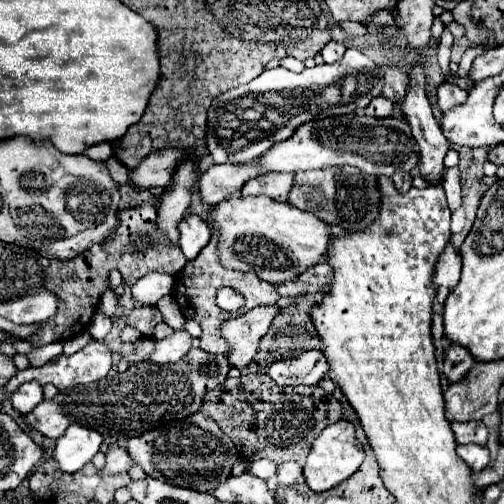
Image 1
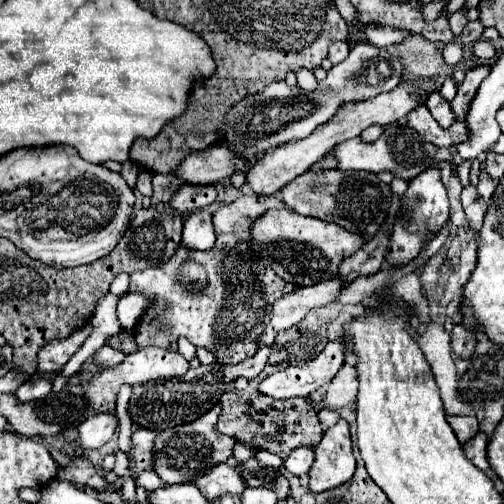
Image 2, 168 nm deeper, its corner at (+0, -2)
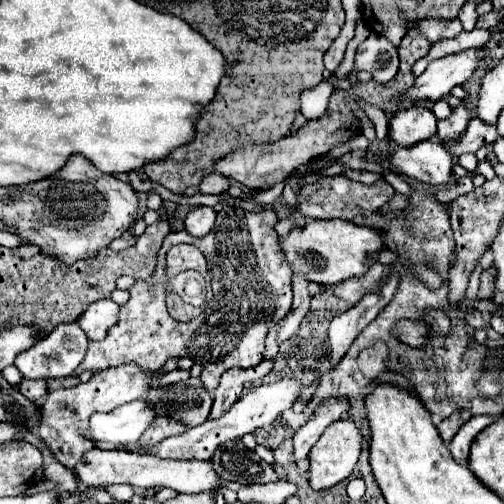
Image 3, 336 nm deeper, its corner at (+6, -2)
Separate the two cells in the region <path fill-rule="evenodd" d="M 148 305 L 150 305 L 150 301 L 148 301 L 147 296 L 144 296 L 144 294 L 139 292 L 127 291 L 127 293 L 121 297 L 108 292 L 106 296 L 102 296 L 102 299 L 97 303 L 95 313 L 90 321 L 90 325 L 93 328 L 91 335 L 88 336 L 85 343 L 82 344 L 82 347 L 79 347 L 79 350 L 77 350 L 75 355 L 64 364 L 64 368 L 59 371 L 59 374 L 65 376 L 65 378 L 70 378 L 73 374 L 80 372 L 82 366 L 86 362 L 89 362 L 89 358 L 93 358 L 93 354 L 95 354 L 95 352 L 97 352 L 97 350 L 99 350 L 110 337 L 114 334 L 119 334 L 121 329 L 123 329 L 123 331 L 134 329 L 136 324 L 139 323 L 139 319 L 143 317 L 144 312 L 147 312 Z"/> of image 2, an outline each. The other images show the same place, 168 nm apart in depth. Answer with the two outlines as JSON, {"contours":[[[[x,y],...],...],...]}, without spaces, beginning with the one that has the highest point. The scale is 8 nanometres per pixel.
{"contours":[[[[127,291],[119,297],[117,316],[123,331],[130,331],[136,327],[144,312],[147,312],[148,305],[150,305],[150,301],[147,296],[139,292]]],[[[108,292],[102,296],[95,308],[95,313],[91,318],[90,325],[93,328],[91,335],[79,347],[79,350],[64,364],[64,368],[59,371],[61,376],[70,378],[73,374],[80,372],[82,366],[93,358],[93,354],[105,344],[105,342],[114,334],[121,332],[121,325],[117,316],[117,305],[119,297],[114,293]]]]}

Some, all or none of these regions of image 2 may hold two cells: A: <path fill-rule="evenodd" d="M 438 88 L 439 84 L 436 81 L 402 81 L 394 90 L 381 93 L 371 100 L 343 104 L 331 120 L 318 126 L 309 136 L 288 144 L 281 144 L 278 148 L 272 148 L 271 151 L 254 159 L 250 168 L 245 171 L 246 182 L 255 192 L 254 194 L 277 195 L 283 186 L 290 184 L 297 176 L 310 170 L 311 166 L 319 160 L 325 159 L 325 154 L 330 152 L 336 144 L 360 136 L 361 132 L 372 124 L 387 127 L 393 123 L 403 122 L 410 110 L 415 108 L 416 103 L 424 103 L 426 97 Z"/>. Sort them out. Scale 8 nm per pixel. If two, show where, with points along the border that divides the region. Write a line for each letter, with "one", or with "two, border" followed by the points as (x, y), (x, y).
A: one

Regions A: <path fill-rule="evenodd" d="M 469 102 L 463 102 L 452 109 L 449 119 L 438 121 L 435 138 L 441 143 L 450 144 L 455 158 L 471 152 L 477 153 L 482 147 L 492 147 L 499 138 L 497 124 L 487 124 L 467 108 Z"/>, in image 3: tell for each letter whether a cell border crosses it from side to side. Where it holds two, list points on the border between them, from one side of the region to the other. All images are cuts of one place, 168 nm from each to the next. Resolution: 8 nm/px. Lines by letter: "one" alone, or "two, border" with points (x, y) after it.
A: two, border (473, 114), (459, 137), (448, 143)

